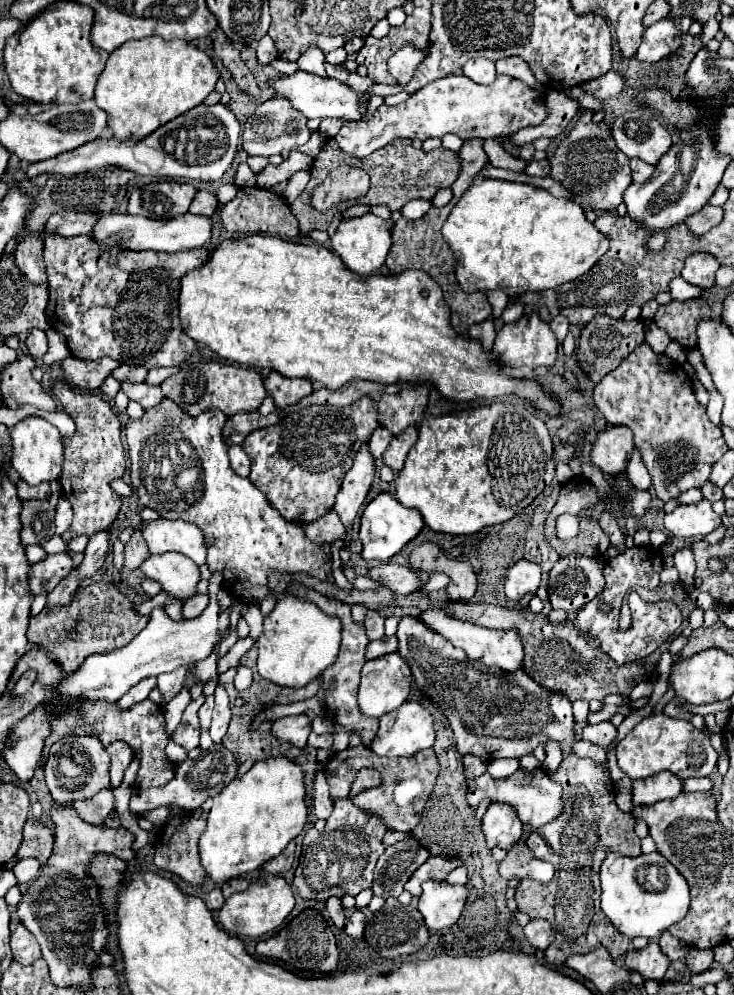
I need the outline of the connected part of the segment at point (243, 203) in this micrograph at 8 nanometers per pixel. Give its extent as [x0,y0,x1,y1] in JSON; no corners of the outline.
[220,186,300,238]

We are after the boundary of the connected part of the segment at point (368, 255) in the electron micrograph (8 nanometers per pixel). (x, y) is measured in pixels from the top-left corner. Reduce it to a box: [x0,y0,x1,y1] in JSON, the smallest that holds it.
[332,214,392,276]

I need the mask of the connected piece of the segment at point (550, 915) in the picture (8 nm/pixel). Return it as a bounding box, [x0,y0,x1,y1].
[514,756,642,968]

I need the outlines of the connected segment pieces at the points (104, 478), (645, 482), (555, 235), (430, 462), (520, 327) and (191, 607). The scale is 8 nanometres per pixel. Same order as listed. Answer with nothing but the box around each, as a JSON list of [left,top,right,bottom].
[[54,380,126,542],[626,446,652,490],[442,180,608,296],[396,402,554,534],[492,314,556,366],[182,594,208,618]]

